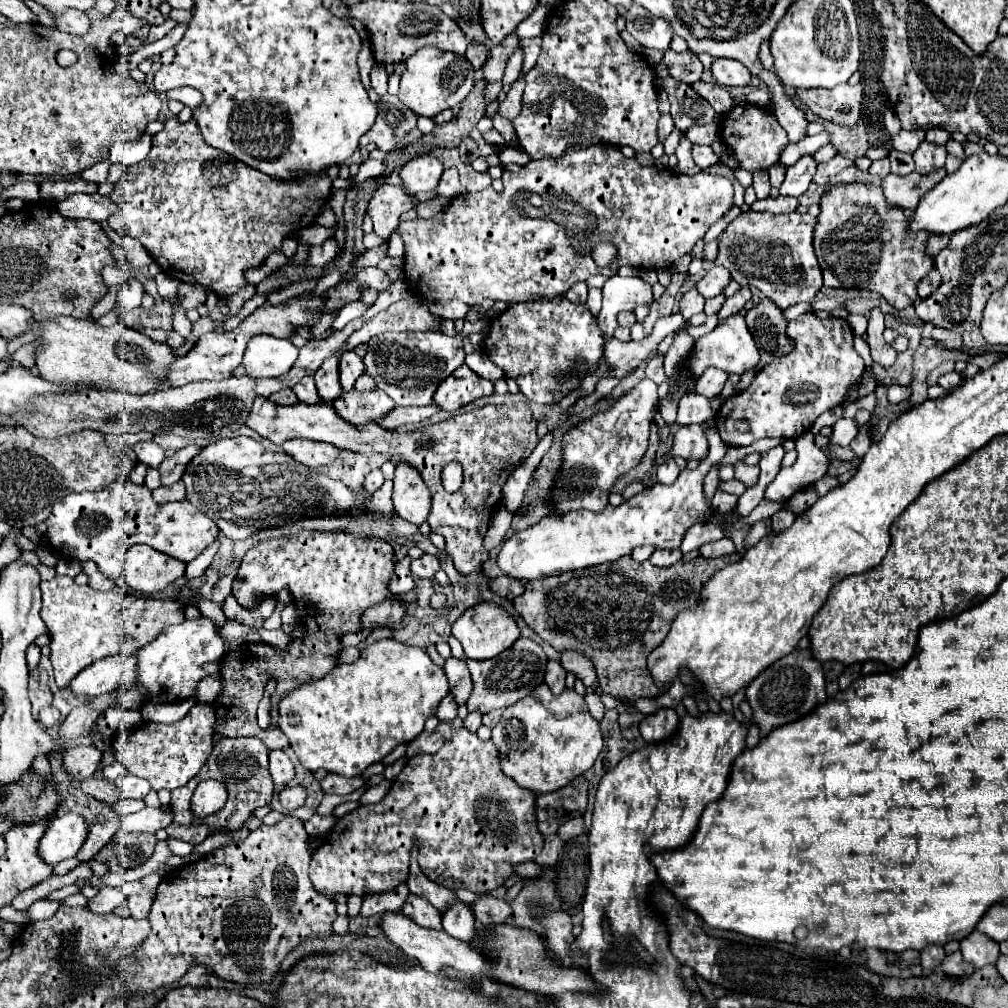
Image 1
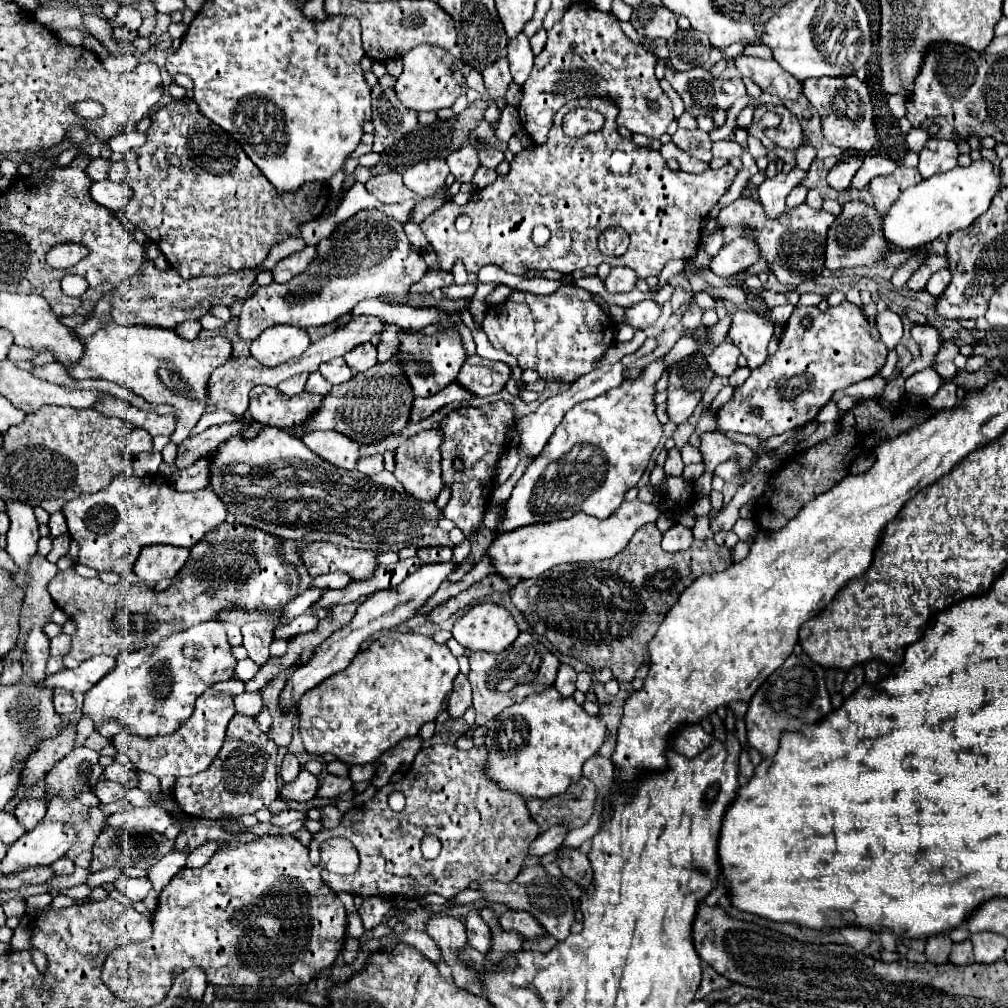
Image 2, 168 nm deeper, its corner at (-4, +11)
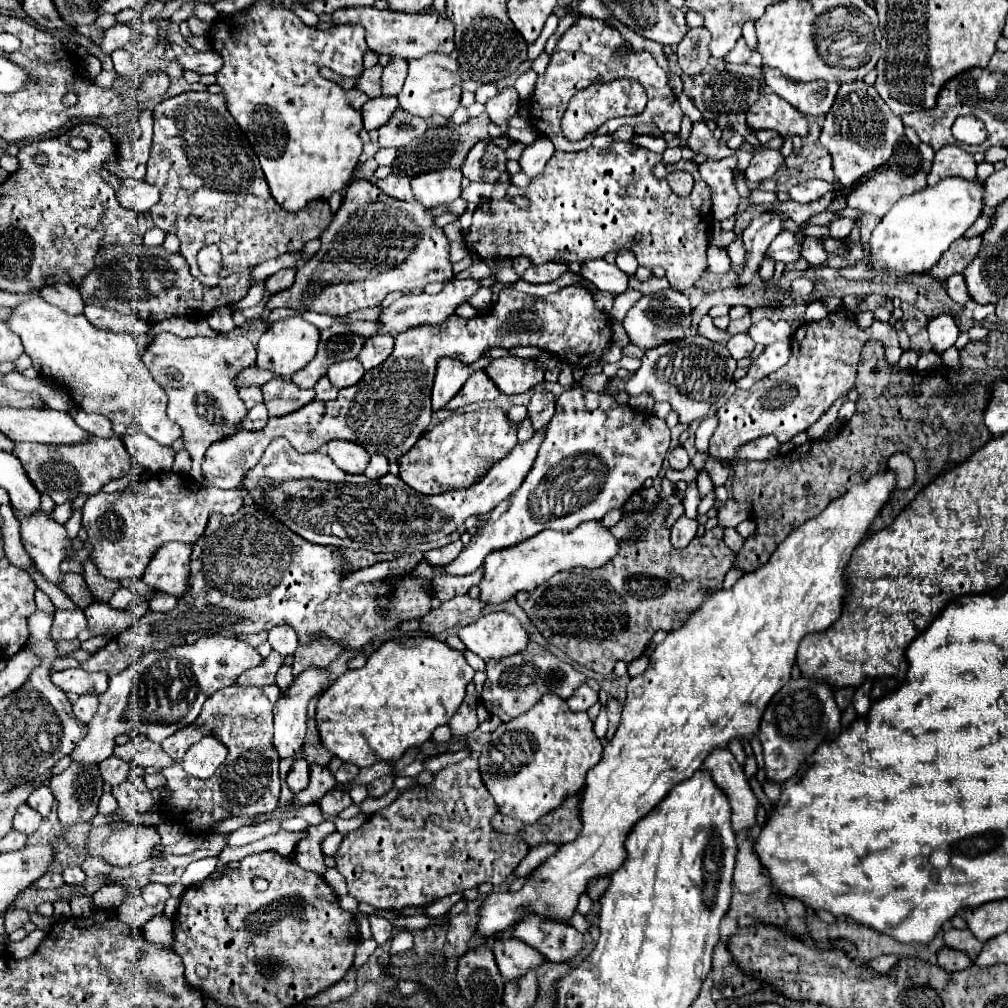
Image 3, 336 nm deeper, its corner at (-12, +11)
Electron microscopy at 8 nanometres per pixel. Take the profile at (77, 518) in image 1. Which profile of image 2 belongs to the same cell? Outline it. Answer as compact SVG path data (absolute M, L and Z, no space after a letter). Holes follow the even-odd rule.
M132 472L118 474L118 478L96 494L84 494L66 502L62 510L66 514L68 534L80 544L78 564L120 576L126 576L134 568L144 546L170 544L192 548L216 524L224 522L228 514L220 496L210 488L178 492L160 474L136 478Z

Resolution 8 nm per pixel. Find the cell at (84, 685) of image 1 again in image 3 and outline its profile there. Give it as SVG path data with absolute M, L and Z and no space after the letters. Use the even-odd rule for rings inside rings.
M70 668L52 674L52 682L64 692L76 694L102 694L108 688L106 672L86 672L82 668Z

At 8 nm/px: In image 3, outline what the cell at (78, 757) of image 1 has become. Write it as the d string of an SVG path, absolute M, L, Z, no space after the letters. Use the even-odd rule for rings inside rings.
M72 762L62 774L54 776L48 784L58 800L58 818L64 826L88 822L98 814L98 800L102 796L104 780L98 764L80 766Z

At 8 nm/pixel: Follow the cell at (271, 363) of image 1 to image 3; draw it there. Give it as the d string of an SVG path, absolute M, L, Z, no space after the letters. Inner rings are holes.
M292 316L292 318L278 320L260 336L260 342L256 348L258 350L256 364L260 364L260 368L266 368L282 378L290 378L294 372L304 368L314 358L318 342L320 342L320 330L310 322L306 322L304 318Z

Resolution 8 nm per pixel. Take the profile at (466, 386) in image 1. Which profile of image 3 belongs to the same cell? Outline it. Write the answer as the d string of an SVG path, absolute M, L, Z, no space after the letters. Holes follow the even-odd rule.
M494 358L484 368L484 372L488 374L488 378L492 378L502 394L520 394L544 380L544 372L538 370L530 358Z

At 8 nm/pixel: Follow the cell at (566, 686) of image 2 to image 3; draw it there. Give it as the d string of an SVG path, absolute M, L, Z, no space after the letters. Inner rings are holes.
M580 684L574 694L566 700L570 710L588 710L590 706L594 706L598 702L598 694L588 686L588 684Z

